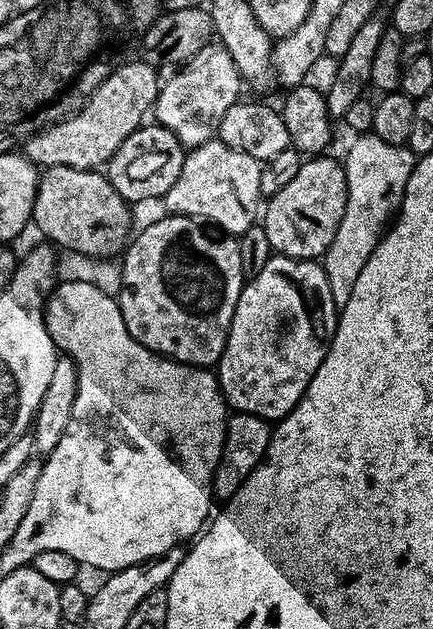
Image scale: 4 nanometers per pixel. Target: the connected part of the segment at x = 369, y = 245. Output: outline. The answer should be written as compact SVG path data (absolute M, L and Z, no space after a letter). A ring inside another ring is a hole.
M366 138L355 139L350 144L345 158L343 157L347 176L347 208L335 232L335 240L323 255L327 284L338 308L345 306L347 300L351 300L351 292L355 288L355 280L359 280L359 272L363 272L363 264L367 264L371 252L375 252L391 219L401 208L405 182L409 179L408 165L380 166L379 163L373 162L369 166L370 139ZM369 186L373 190L369 190Z

